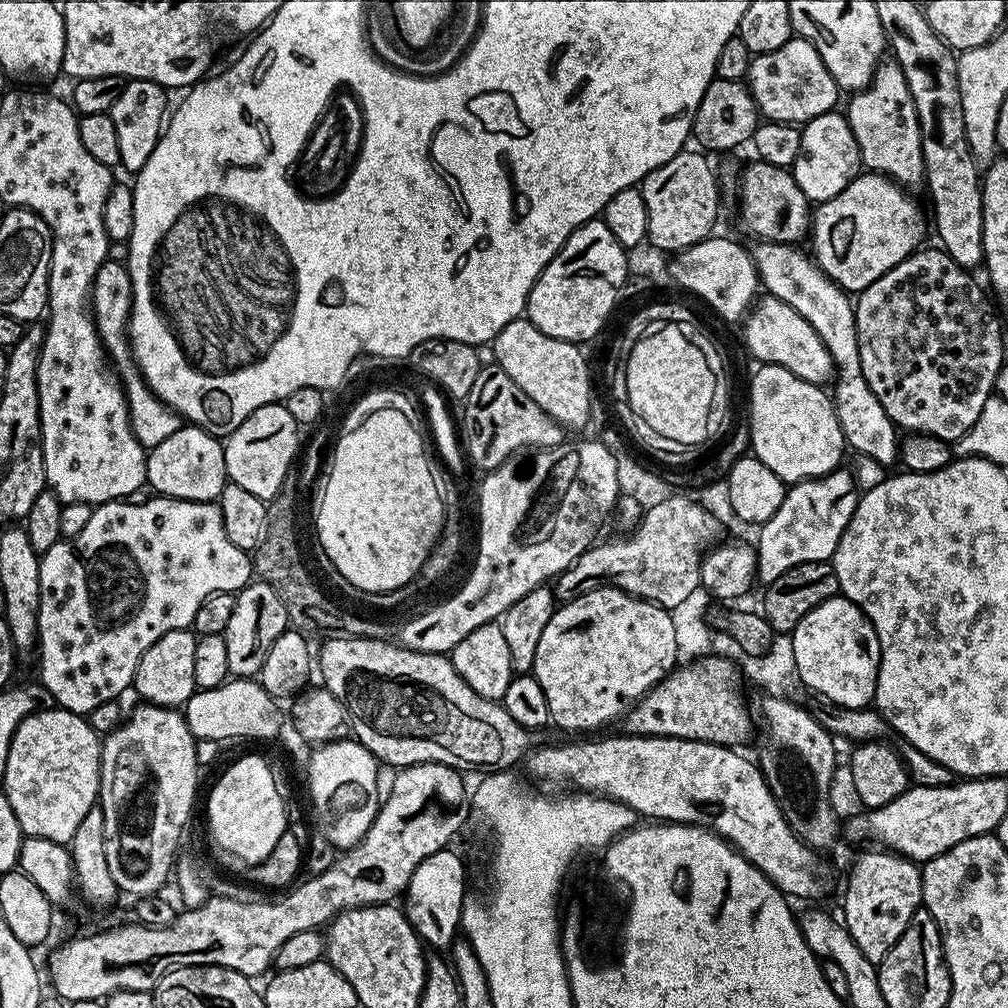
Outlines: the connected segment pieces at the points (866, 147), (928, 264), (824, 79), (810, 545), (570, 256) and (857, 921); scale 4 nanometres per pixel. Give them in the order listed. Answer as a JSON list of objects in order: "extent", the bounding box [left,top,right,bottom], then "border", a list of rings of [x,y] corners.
[{"extent":[846,62,924,186],"border":[[[894,62],[877,63],[872,81],[865,88],[851,93],[846,109],[848,125],[858,142],[860,163],[869,173],[887,176],[901,186],[920,184],[924,179],[922,138],[914,98],[906,86],[902,70]]]},{"extent":[855,247,1006,442],"border":[[[939,247],[927,248],[898,262],[898,266],[882,274],[878,282],[866,286],[855,297],[858,354],[862,374],[870,390],[874,390],[874,398],[882,402],[882,410],[886,410],[897,429],[955,442],[978,422],[982,406],[986,406],[989,396],[993,395],[998,370],[1006,362],[1004,332],[989,293],[980,289],[979,282],[972,277],[975,275],[958,266],[958,262]]]},{"extent":[746,38,838,126],"border":[[[799,38],[788,40],[786,46],[778,46],[778,50],[770,50],[770,54],[753,55],[746,83],[764,120],[803,126],[818,118],[818,114],[837,107],[838,89],[830,70],[826,70],[826,62],[822,62],[810,42]]]},{"extent":[755,466,858,586],"border":[[[841,466],[835,472],[819,476],[813,480],[801,480],[793,484],[785,491],[782,506],[774,510],[774,514],[765,524],[759,525],[760,541],[755,541],[756,549],[756,578],[761,585],[767,586],[778,578],[778,574],[786,574],[790,566],[802,562],[818,562],[819,560],[831,561],[832,555],[836,552],[838,542],[850,522],[850,518],[856,509],[858,499],[858,487],[855,475]]]},{"extent":[526,219,630,340],"border":[[[603,219],[588,220],[581,228],[575,228],[570,238],[558,250],[558,254],[544,267],[542,274],[534,282],[534,286],[528,295],[526,318],[542,334],[550,334],[550,338],[559,340],[592,340],[600,332],[600,327],[608,320],[612,307],[619,301],[619,287],[630,273],[628,267],[629,253],[610,234],[610,230],[604,225]]]},{"extent":[842,850,924,965],"border":[[[876,850],[878,852],[864,852],[852,864],[852,873],[848,876],[848,889],[844,892],[844,916],[842,923],[847,928],[850,938],[858,942],[858,950],[870,958],[875,965],[881,964],[890,954],[890,950],[902,938],[902,930],[914,918],[914,914],[922,907],[924,895],[922,894],[921,865],[914,860],[908,860],[905,856],[898,856],[895,852]]]}]

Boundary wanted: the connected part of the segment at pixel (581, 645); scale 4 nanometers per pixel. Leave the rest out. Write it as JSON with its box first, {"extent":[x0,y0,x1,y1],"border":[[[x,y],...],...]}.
{"extent":[531,588,677,732],"border":[[[595,588],[578,598],[561,603],[556,613],[546,622],[546,630],[542,630],[542,638],[538,638],[538,654],[534,654],[531,675],[535,676],[538,686],[542,686],[542,694],[546,694],[546,706],[551,723],[565,728],[568,732],[584,732],[587,728],[600,728],[611,720],[619,721],[628,709],[641,700],[656,683],[664,679],[673,668],[677,667],[675,654],[674,627],[671,622],[671,611],[659,608],[648,600],[626,594],[617,588]]]}

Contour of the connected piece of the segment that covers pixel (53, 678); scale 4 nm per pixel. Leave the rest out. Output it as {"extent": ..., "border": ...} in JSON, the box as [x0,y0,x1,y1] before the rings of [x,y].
{"extent":[36,494,254,714],"border":[[[159,494],[151,497],[153,500],[144,500],[141,504],[132,504],[136,502],[125,502],[124,500],[111,500],[108,504],[97,504],[91,509],[92,512],[88,516],[88,521],[80,528],[80,533],[77,534],[73,540],[68,538],[60,539],[57,544],[50,546],[50,550],[46,550],[40,556],[40,609],[38,610],[38,626],[36,631],[38,633],[38,649],[40,648],[40,676],[38,676],[39,683],[44,685],[46,691],[52,695],[53,701],[59,707],[66,709],[67,712],[78,712],[81,714],[89,714],[94,711],[96,707],[102,706],[103,703],[110,702],[122,697],[124,691],[133,687],[136,679],[136,667],[142,658],[142,654],[146,654],[146,650],[150,650],[150,646],[154,646],[154,642],[158,642],[158,638],[162,638],[162,634],[173,632],[179,628],[185,630],[191,629],[194,622],[194,614],[198,614],[198,606],[202,606],[202,602],[206,602],[206,598],[210,598],[210,594],[215,592],[234,592],[237,593],[241,588],[244,588],[254,576],[254,564],[250,559],[249,553],[243,552],[238,546],[234,546],[234,542],[230,542],[230,538],[226,538],[226,526],[222,526],[222,514],[220,513],[220,505],[216,502],[209,502],[203,504],[202,502],[190,502],[189,500],[172,500],[168,496]]]}

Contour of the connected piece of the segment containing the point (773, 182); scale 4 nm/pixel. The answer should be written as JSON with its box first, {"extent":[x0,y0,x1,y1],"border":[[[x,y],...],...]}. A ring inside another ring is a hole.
{"extent":[739,158,814,245],"border":[[[759,158],[753,159],[753,164],[746,165],[744,173],[739,173],[739,192],[740,220],[750,235],[757,236],[757,241],[799,245],[800,239],[809,235],[814,208],[789,169],[770,166]]]}

